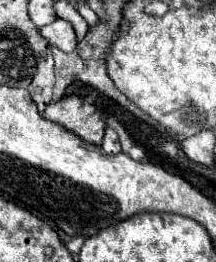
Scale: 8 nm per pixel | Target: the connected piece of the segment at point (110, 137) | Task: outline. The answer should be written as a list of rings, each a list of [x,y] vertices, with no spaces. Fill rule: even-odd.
[[[111,127],[105,129],[105,137],[103,137],[103,143],[101,143],[101,149],[103,149],[107,155],[115,155],[115,153],[121,151],[119,141],[117,141],[117,133],[115,133]]]

